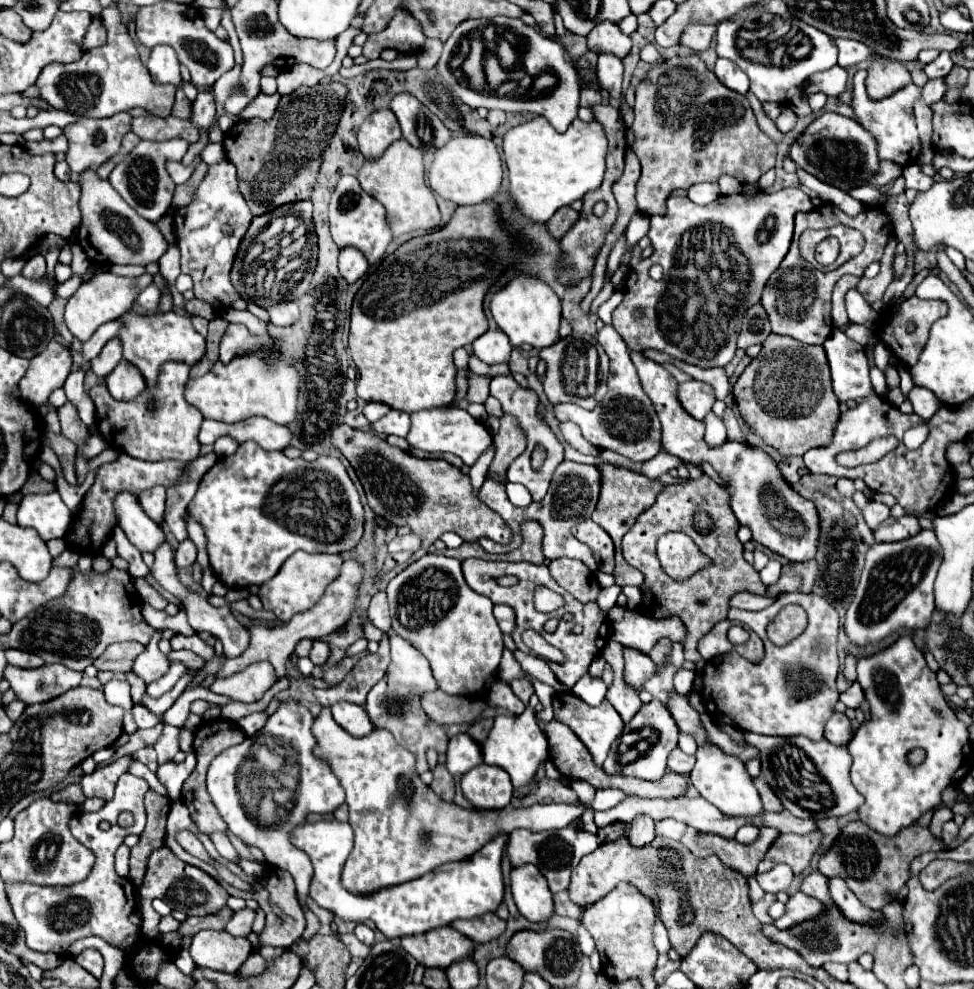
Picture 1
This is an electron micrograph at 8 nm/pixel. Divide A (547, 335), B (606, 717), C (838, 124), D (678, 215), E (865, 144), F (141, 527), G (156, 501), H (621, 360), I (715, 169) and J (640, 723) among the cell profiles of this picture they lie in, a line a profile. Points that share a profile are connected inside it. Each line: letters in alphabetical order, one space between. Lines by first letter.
A
B
C E
D
F
G
H
I
J

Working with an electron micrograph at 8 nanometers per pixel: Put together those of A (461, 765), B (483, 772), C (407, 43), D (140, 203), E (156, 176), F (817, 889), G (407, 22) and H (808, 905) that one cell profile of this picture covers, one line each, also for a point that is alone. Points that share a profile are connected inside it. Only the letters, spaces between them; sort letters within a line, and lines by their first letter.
A
B
C G
D E
F
H

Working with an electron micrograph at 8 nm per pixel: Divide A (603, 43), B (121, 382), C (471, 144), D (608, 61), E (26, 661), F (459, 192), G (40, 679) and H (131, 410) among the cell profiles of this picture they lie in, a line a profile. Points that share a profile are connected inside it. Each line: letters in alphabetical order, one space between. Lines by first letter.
A
B
C F
D
E
G
H

